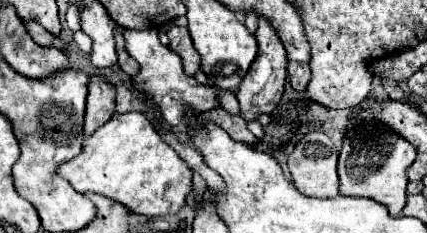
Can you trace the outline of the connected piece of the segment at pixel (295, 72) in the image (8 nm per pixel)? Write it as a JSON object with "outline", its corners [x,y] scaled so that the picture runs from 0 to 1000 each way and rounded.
{"outline":[[[677,270],[677,356],[696,391],[710,391],[724,339],[728,339],[728,296],[719,270]]]}

